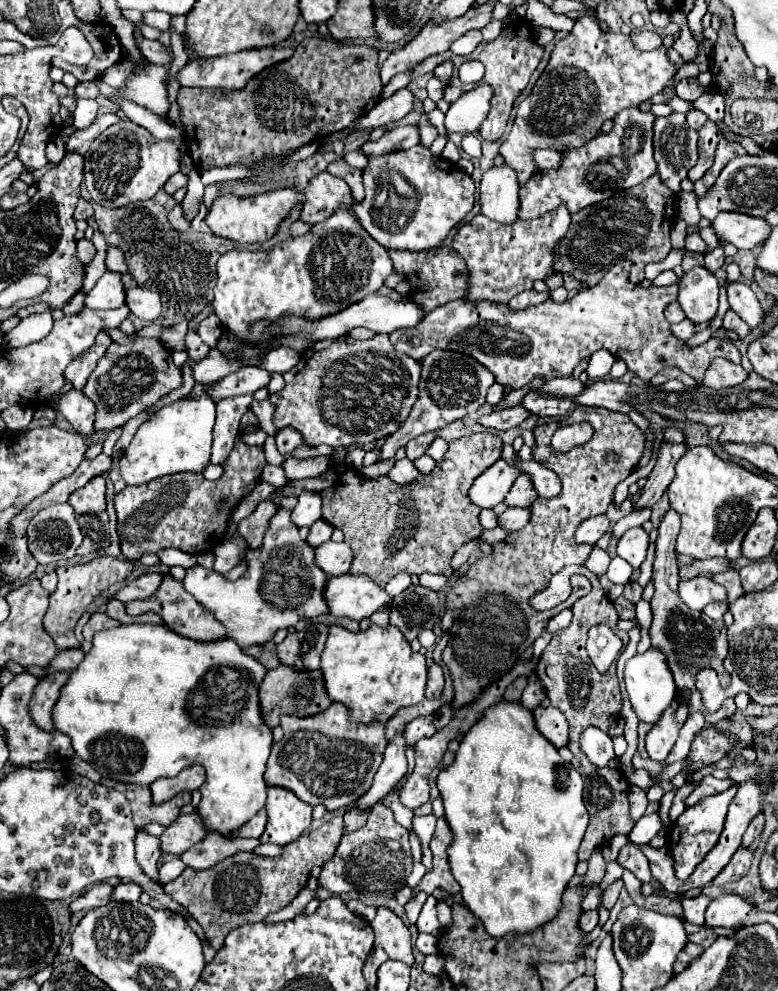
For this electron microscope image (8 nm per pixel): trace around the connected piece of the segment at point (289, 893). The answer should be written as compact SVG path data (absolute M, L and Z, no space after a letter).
M334 817L316 831L284 847L282 857L260 857L254 853L236 853L210 869L196 871L186 867L182 875L164 885L164 891L176 899L200 923L208 943L214 949L224 945L230 929L258 923L268 913L284 909L308 883L310 871L324 865L336 851L342 837L342 817Z

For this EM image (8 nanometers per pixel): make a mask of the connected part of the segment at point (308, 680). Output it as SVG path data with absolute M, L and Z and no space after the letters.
M284 665L268 671L258 687L258 703L260 703L260 713L264 723L274 729L280 725L282 715L296 715L296 717L310 717L316 715L324 709L330 707L332 701L324 697L324 681L320 677L320 671L310 671L310 673L296 673L294 669L284 669Z

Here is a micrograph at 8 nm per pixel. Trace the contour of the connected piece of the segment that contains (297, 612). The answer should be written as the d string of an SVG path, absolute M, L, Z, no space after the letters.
M280 507L276 515L270 519L262 547L246 553L246 573L238 581L214 581L214 571L194 565L186 571L182 583L188 589L188 593L192 593L228 629L228 637L232 637L244 649L250 645L268 643L278 629L290 629L298 623L298 619L328 613L328 605L324 601L326 581L328 575L314 563L314 549L300 539L298 527L290 521L290 511Z

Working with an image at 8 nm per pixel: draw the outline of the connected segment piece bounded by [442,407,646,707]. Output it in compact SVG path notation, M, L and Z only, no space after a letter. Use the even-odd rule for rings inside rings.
M574 409L566 419L538 425L534 429L536 445L532 447L534 461L552 469L562 481L562 493L552 499L538 497L530 507L530 521L516 533L506 535L504 541L492 545L492 555L480 555L464 575L460 575L446 593L446 609L452 611L454 623L450 627L450 641L442 651L442 661L448 667L454 683L454 707L464 707L474 701L484 687L500 679L542 633L548 621L564 609L570 609L576 599L590 591L586 577L572 577L570 597L548 611L536 611L530 605L530 597L544 591L550 577L566 565L584 565L592 545L576 543L576 527L594 515L606 513L612 503L614 489L624 481L634 465L638 465L646 435L630 421L628 415L608 413L608 409ZM590 423L594 435L582 447L574 447L568 453L554 453L550 439L562 425Z

